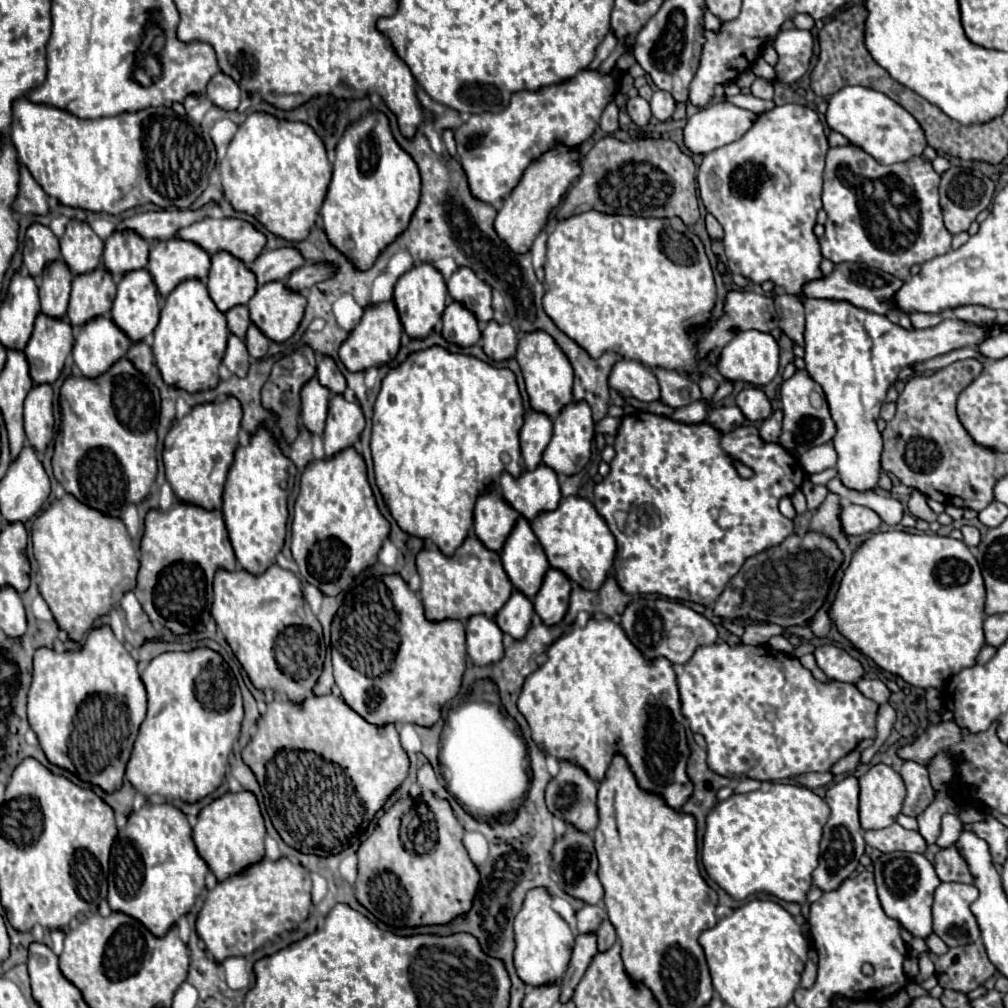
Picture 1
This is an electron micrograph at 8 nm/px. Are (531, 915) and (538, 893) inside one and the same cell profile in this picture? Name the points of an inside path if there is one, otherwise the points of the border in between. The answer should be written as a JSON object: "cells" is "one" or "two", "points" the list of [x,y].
{"cells":"one","points":[[533,904]]}

